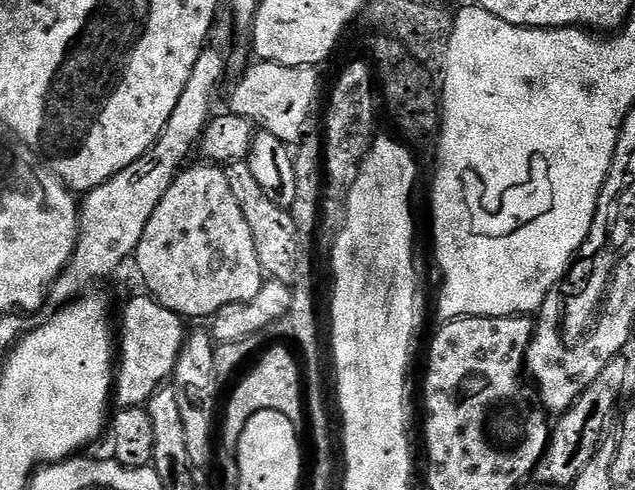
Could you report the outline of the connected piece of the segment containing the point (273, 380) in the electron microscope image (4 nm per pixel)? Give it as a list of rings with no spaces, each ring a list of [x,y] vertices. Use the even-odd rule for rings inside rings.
[[[273,346],[257,363],[253,366],[253,371],[238,384],[233,390],[233,395],[229,398],[229,403],[224,403],[223,417],[219,422],[219,442],[225,445],[225,448],[236,448],[239,444],[239,436],[243,436],[243,428],[247,424],[247,420],[251,420],[251,416],[255,416],[255,412],[283,412],[283,416],[292,418],[294,422],[301,424],[306,421],[307,410],[303,405],[303,390],[301,394],[301,378],[303,382],[303,374],[297,371],[297,362],[293,359],[293,354],[289,350],[284,350],[281,346]]]

